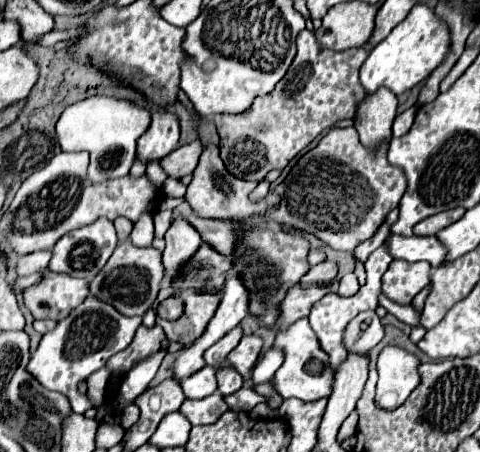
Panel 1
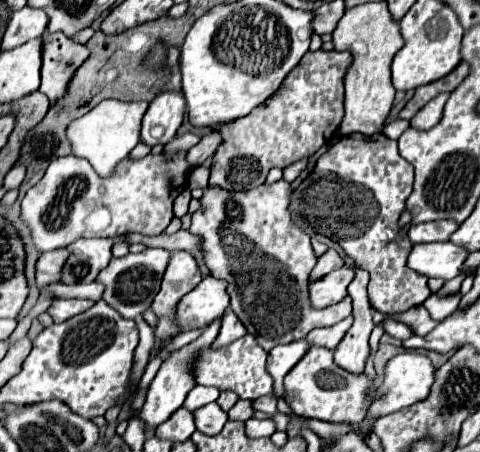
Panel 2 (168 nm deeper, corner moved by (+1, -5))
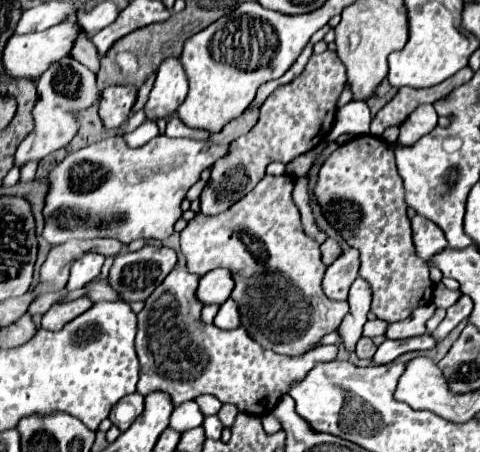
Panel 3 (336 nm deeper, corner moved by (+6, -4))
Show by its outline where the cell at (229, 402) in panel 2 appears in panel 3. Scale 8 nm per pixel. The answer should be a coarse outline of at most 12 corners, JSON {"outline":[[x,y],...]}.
{"outline":[[222,404],[218,418],[224,426],[232,426],[238,408]]}

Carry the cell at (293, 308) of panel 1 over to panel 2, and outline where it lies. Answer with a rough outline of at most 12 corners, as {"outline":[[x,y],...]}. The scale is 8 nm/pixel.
{"outline":[[341,267],[313,281],[313,307],[323,309],[347,297],[353,267]]}

